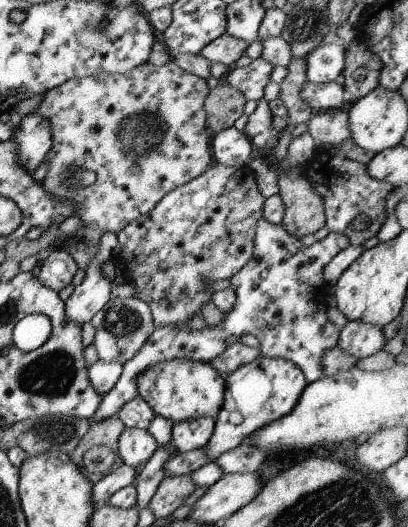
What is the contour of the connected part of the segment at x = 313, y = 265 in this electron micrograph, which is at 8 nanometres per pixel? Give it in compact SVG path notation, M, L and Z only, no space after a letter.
M260 216L260 219L256 221L251 258L229 279L236 295L232 309L228 313L223 313L224 318L222 321L218 321L214 327L206 326L202 331L194 330L187 325L184 327L164 325L164 327L155 328L144 345L140 347L138 353L130 361L125 361L122 364L118 381L114 383L114 387L106 395L102 396L96 413L92 415L91 419L88 419L90 423L100 423L104 419L114 417L122 409L122 406L128 403L128 400L134 399L138 393L136 383L134 383L136 375L140 375L146 367L152 367L154 363L170 359L190 359L209 363L214 357L220 355L228 345L238 342L240 337L246 333L250 333L258 339L260 355L291 361L303 373L307 384L320 379L322 377L320 359L322 359L324 351L336 346L339 334L338 327L330 322L326 316L328 309L326 297L329 294L329 286L324 282L322 268L334 255L340 253L348 245L348 238L345 235L328 232L326 237L323 237L318 243L304 247L297 237L288 235L288 232L284 231L280 224L272 225Z

